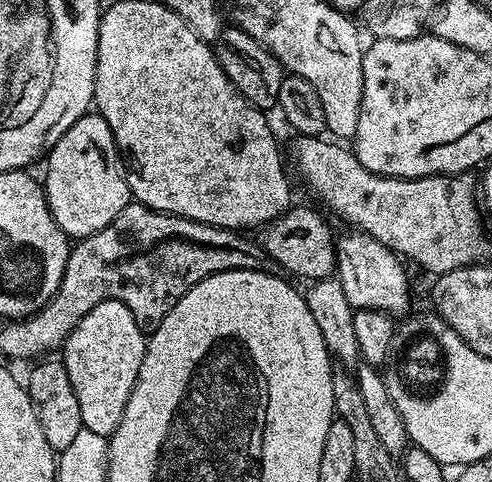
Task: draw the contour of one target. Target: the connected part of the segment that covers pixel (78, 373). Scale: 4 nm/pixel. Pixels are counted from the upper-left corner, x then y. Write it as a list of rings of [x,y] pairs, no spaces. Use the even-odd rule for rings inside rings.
[[[116,300],[97,302],[64,340],[61,359],[73,385],[73,394],[77,394],[77,406],[81,406],[81,422],[93,434],[109,438],[117,430],[129,394],[133,394],[147,342],[148,337],[133,318],[129,306]]]

